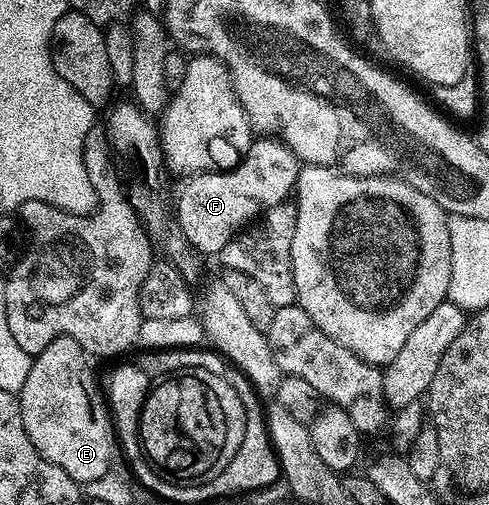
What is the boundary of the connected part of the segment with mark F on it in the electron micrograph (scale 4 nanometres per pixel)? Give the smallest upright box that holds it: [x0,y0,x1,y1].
[174,137,300,256]

